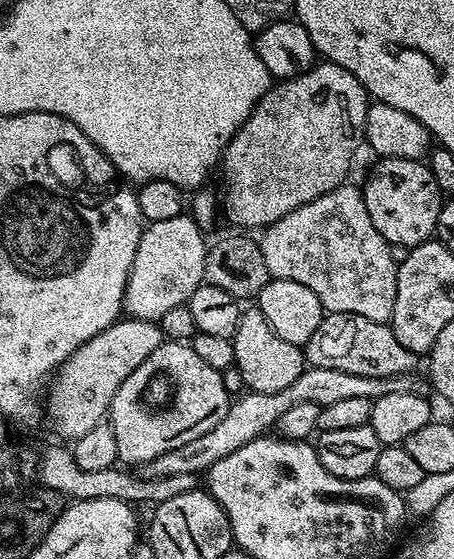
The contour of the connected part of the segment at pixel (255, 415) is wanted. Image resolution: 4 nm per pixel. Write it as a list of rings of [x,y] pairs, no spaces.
[[[307,365],[305,370],[296,376],[296,381],[288,384],[284,392],[256,392],[255,390],[235,397],[230,403],[228,412],[224,412],[224,420],[212,428],[212,432],[204,432],[204,436],[196,436],[196,440],[188,440],[180,448],[172,448],[172,452],[164,452],[164,456],[156,456],[156,460],[145,463],[140,474],[144,478],[175,476],[180,473],[196,473],[201,475],[210,470],[216,460],[224,460],[224,456],[232,456],[236,448],[244,448],[252,440],[269,435],[284,416],[295,404],[312,402],[317,406],[327,406],[339,400],[364,396],[376,399],[388,396],[388,392],[412,392],[422,394],[422,382],[414,374],[405,374],[395,378],[373,378],[372,376],[352,376],[348,372],[336,372],[336,368],[316,368]]]

